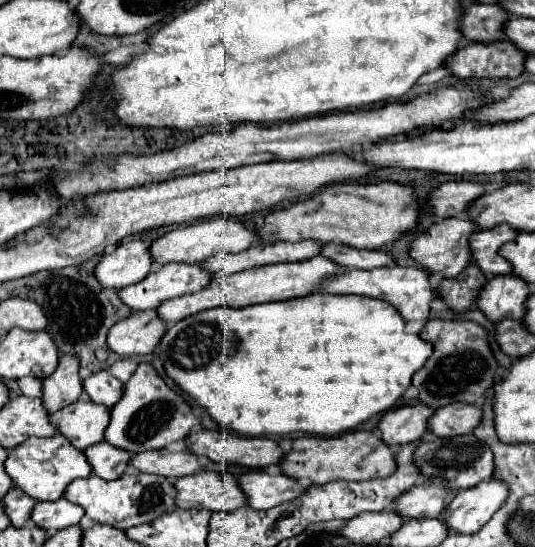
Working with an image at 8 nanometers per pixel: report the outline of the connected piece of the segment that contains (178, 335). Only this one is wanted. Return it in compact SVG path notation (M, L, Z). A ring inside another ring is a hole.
M317 292L311 296L305 296L309 300L283 300L283 302L267 302L267 304L253 304L247 308L211 308L197 312L195 316L189 316L187 320L181 320L179 324L173 324L167 328L161 344L159 354L163 358L163 366L167 376L171 376L181 390L185 390L199 406L203 406L211 418L215 418L221 426L231 428L243 436L271 436L271 434L291 434L291 432L309 432L309 434L321 434L321 436L337 436L343 434L365 420L369 420L375 414L387 412L411 386L411 378L417 370L423 368L427 358L433 352L433 344L423 340L419 334L405 332L405 320L399 316L397 308L387 304L385 300L375 300L367 296L339 296L329 292Z

